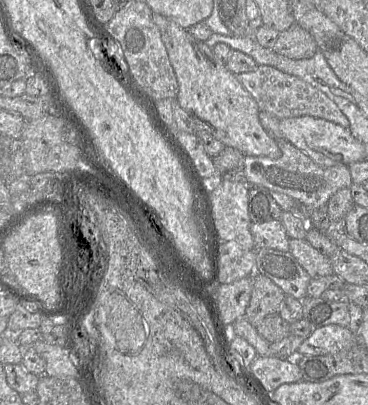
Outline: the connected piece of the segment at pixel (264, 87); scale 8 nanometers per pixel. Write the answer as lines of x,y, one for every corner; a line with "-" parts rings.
258,65
254,70
240,73
236,77
254,98
259,110
265,111
279,120
308,115
349,128
347,117
326,94
296,76
269,65

